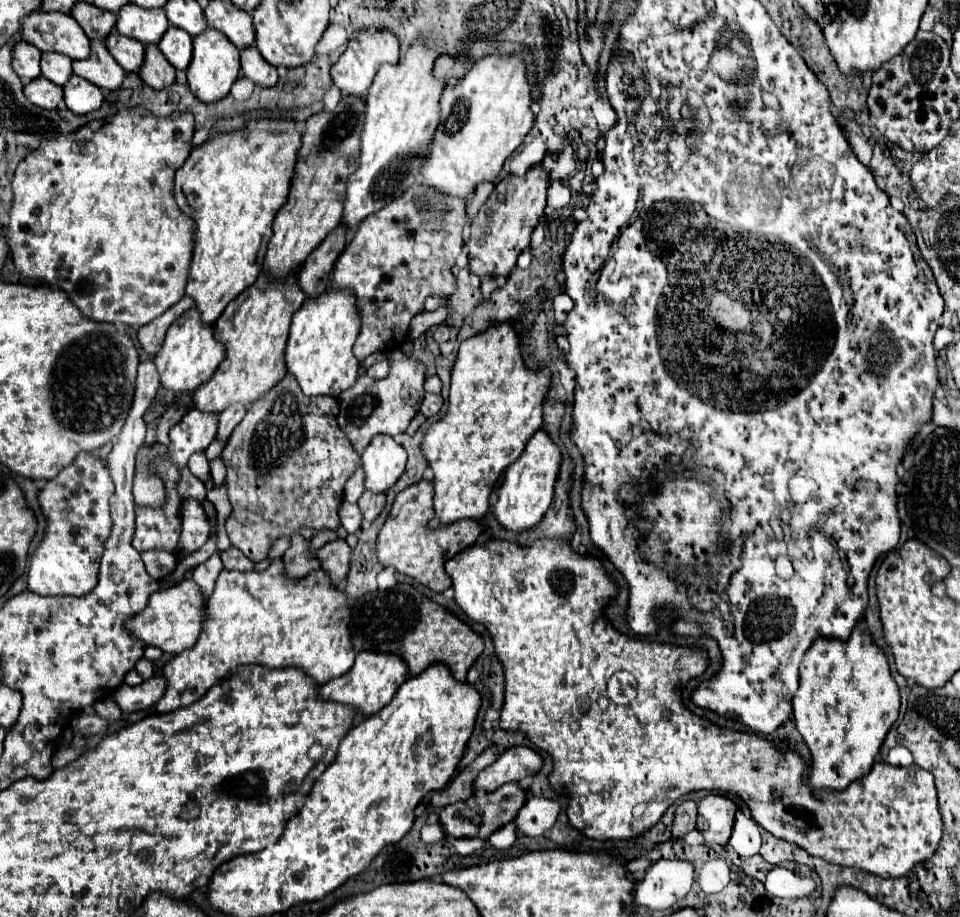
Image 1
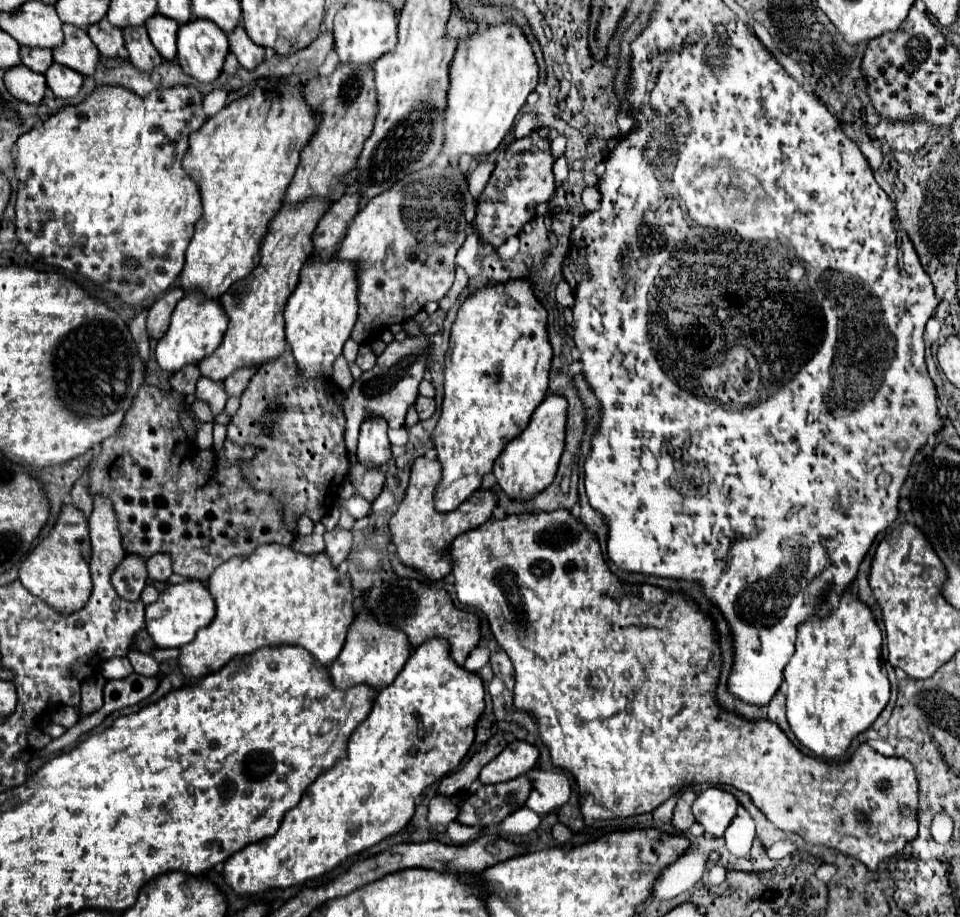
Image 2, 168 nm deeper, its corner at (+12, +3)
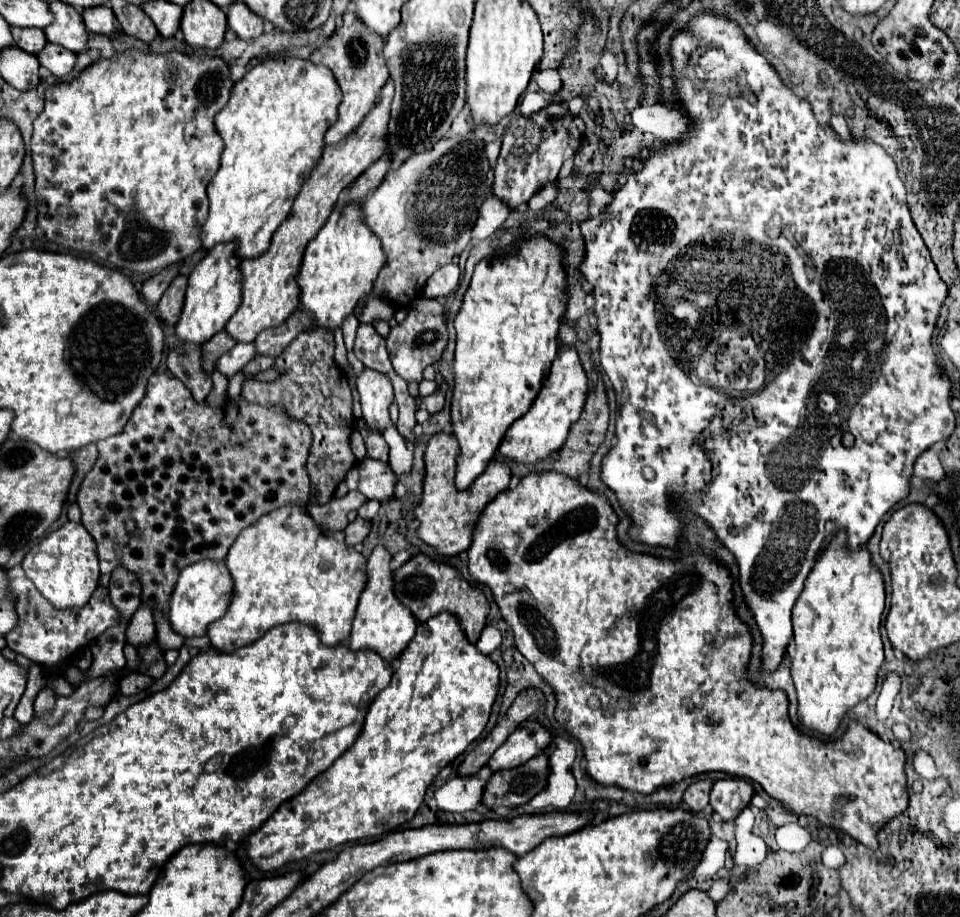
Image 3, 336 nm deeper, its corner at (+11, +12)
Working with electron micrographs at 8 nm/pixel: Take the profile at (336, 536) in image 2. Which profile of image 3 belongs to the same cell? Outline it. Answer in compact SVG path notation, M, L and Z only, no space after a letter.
M359 516L355 522L351 522L345 528L345 542L349 542L349 546L355 546L369 534L369 530L371 530L371 524Z

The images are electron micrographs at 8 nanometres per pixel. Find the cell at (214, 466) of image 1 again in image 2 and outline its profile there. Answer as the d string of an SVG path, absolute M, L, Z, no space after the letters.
M196 423L196 425L198 425L196 445L200 449L210 449L212 447L212 423Z

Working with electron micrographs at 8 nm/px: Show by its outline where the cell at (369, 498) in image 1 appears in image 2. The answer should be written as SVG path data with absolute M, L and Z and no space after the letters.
M356 465L352 469L352 485L354 485L354 493L364 497L366 501L374 501L382 487L384 487L384 473L380 469L364 469L362 465Z

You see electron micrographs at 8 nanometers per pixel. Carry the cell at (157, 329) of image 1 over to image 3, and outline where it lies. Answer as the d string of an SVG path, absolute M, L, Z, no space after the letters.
M179 274L171 284L169 288L165 290L163 298L159 300L159 314L161 314L161 320L165 320L167 324L175 326L179 316L181 316L181 310L183 310L183 300L185 300L185 288L187 288L187 276L185 274Z

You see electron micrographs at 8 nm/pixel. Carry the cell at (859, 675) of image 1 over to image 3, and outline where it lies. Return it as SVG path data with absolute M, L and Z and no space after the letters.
M837 532L835 540L823 550L817 558L813 570L805 578L803 592L793 606L793 634L795 634L795 654L791 656L791 676L797 688L799 700L799 718L803 726L817 736L831 736L847 710L851 710L857 702L865 700L877 684L877 672L883 664L883 642L879 634L881 614L885 610L885 584L877 566L871 562L871 554L867 546L859 546L857 550L847 546L845 532Z

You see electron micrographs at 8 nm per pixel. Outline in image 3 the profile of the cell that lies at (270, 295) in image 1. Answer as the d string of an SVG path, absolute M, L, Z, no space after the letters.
M389 78L381 90L381 98L373 106L373 110L365 116L361 126L349 134L349 138L341 140L341 144L327 144L323 150L323 156L317 164L317 168L309 174L307 182L303 184L301 194L295 198L293 208L287 216L287 220L275 230L269 248L257 256L257 258L245 258L241 260L241 272L243 272L243 302L239 310L233 314L233 318L227 322L225 330L237 338L237 342L253 342L255 336L265 330L273 328L277 324L283 324L289 314L299 308L299 284L297 274L301 268L305 246L311 238L317 236L329 214L333 212L333 206L341 194L343 188L347 188L357 176L361 176L375 160L379 160L385 154L385 134L387 134L387 122L391 112L391 100L393 100L393 80Z

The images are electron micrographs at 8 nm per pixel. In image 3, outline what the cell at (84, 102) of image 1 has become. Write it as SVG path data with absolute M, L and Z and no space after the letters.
M47 42L45 48L37 54L37 60L41 62L41 66L49 68L55 76L67 76L75 66L75 54L51 42Z

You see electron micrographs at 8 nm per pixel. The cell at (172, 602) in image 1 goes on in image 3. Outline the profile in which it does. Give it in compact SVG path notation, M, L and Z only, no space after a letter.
M199 560L195 564L189 564L187 568L181 570L179 582L171 596L171 610L169 610L171 628L185 638L205 636L207 626L227 612L231 598L233 598L233 580L223 560Z

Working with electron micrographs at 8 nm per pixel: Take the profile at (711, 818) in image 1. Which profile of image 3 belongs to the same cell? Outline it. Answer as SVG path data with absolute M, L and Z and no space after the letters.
M743 778L717 780L711 790L711 806L723 820L735 820L753 794L753 786Z

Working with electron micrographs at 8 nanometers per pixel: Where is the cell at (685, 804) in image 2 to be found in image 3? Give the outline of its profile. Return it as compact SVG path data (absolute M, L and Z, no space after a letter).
M697 780L693 782L687 790L685 790L685 804L689 806L691 812L701 812L709 806L709 792L711 792L711 786L713 786L713 780Z

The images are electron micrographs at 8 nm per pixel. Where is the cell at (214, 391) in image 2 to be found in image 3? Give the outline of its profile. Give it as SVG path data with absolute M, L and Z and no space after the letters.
M247 342L247 344L235 344L229 352L225 352L225 356L219 358L217 362L217 368L227 376L231 378L235 372L239 372L249 360L255 358L255 344L253 342Z

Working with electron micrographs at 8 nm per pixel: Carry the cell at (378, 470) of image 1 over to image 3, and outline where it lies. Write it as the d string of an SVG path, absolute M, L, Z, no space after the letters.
M365 368L357 378L357 390L361 394L363 418L371 428L383 432L385 426L391 422L389 418L389 404L393 402L391 380L381 372Z

